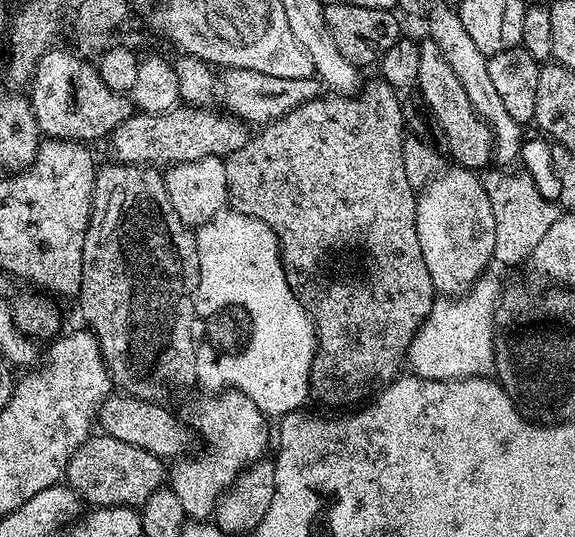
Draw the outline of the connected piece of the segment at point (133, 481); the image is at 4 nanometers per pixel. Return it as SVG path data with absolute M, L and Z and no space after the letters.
M107 434L96 435L89 435L88 439L80 443L74 450L68 463L67 483L75 488L81 497L87 500L88 496L89 505L92 506L142 506L150 498L150 494L154 494L154 490L158 490L165 483L165 461L138 446L130 446L130 442L122 442Z

